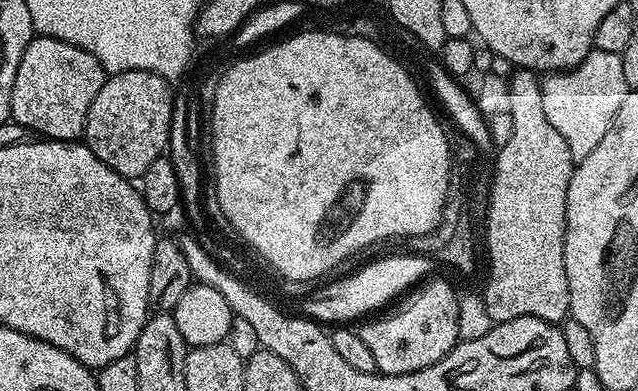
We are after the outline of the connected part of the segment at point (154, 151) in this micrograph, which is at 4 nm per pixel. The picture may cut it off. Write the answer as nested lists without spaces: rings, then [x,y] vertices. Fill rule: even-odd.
[[[123,71],[117,75],[109,74],[105,78],[102,89],[98,89],[98,97],[90,104],[90,113],[86,113],[86,125],[82,136],[83,142],[114,173],[129,181],[139,180],[140,176],[154,165],[156,159],[167,152],[168,138],[172,128],[172,92],[173,84],[153,71]]]

